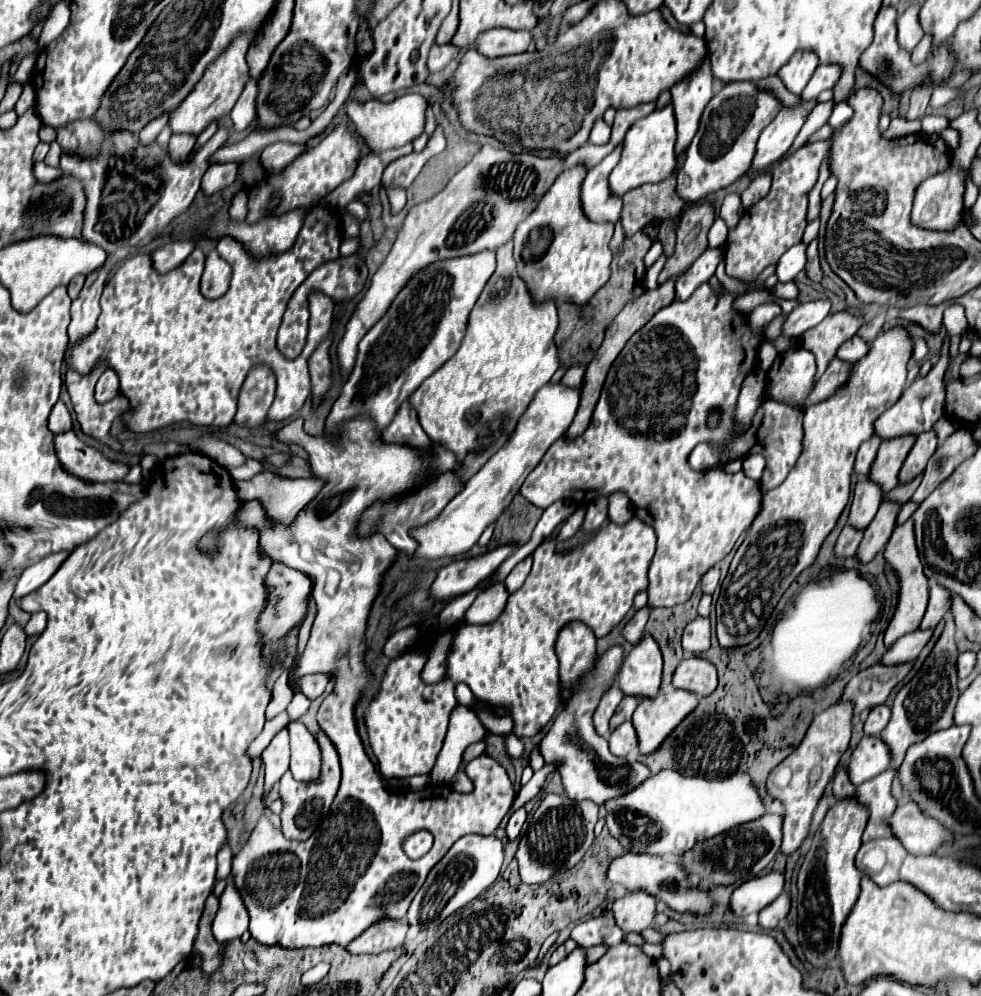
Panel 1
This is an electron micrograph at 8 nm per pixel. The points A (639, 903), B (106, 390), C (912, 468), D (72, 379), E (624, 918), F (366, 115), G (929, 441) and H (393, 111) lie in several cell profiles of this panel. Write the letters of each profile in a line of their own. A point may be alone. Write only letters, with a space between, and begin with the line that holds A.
A E
B
C G
D
F H

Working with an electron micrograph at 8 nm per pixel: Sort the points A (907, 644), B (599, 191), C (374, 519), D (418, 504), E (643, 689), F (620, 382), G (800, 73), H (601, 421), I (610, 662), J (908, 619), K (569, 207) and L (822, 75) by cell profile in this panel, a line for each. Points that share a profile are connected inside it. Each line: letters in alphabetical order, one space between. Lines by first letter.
A
B
C D
E
F H
G
I
J
K
L

